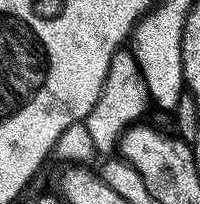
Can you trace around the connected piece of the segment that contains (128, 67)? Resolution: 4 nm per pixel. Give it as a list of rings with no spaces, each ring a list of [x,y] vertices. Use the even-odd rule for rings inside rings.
[[[123,46],[116,54],[112,54],[112,62],[108,66],[108,74],[104,78],[104,86],[100,90],[100,98],[92,106],[92,110],[86,116],[85,124],[88,126],[88,134],[92,134],[92,146],[95,153],[113,153],[118,147],[118,141],[122,139],[122,133],[131,124],[139,123],[151,107],[148,86],[144,82],[144,74],[140,74],[140,66],[136,66],[136,58],[129,47]]]

